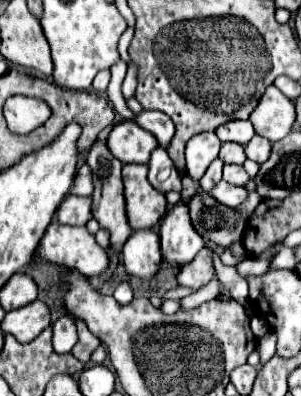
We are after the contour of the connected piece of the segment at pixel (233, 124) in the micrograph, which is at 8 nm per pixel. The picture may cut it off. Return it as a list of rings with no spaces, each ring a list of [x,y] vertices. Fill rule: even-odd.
[[[231,120],[221,124],[221,128],[217,128],[215,134],[219,136],[221,142],[237,142],[245,146],[253,138],[255,130],[249,120]]]

